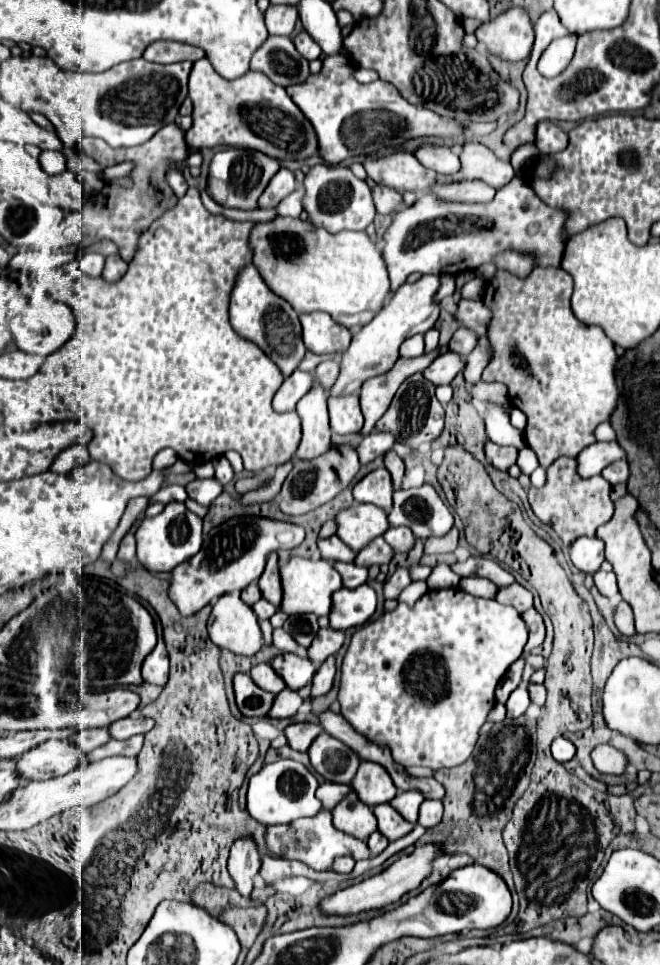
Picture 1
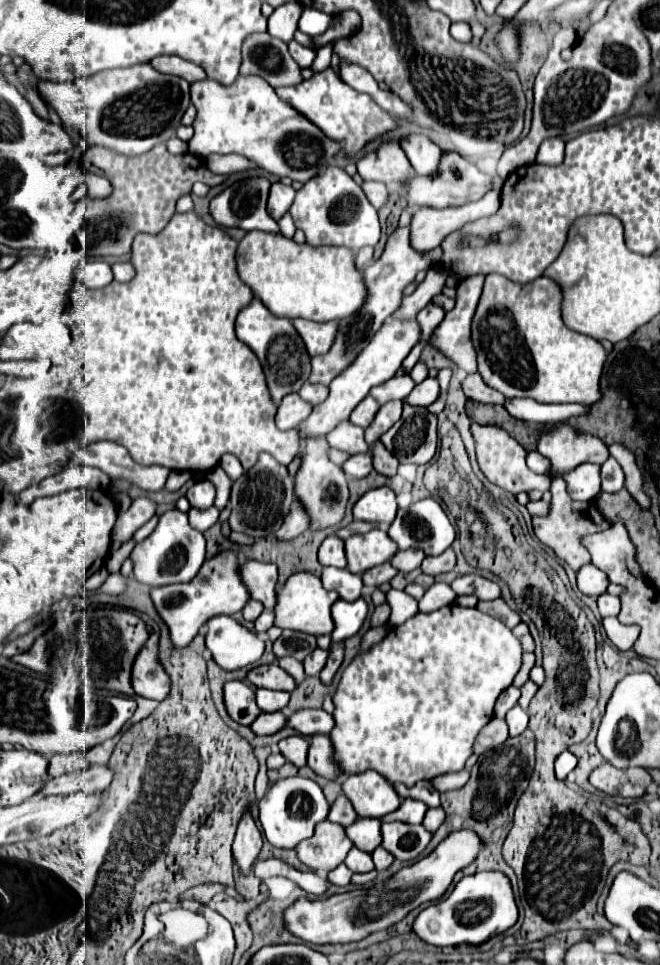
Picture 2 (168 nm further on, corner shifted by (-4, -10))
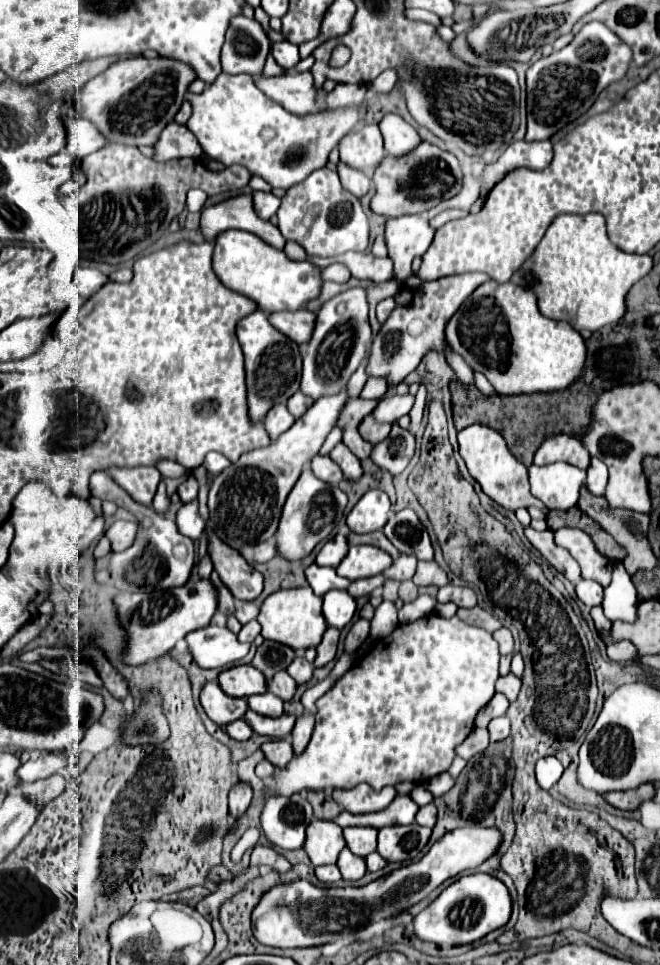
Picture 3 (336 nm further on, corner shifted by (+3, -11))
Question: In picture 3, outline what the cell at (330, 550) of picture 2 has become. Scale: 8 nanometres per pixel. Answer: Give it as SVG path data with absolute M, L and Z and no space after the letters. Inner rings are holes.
M337 534L335 538L331 538L331 540L321 548L321 552L317 554L315 562L317 562L319 566L337 568L337 564L339 564L341 558L345 556L345 550L347 550L347 538L345 538L345 534Z

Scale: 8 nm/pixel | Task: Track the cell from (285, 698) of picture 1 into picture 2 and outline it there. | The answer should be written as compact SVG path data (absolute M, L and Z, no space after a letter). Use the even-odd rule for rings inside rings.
M278 711L278 713L260 713L260 717L256 717L256 721L250 725L250 729L256 735L272 735L278 729L284 727L284 721L286 721L286 715L282 711Z

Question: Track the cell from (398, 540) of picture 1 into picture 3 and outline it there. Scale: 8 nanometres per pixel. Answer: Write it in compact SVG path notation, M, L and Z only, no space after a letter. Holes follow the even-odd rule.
M401 554L387 570L385 570L385 578L393 578L393 580L407 580L415 574L415 566L417 566L417 558L413 554Z

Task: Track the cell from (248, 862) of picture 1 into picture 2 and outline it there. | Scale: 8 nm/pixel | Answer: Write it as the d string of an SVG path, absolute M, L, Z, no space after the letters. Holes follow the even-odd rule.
M244 811L244 817L238 823L238 833L236 833L236 839L232 845L234 859L240 865L242 873L252 871L260 849L262 849L262 835L260 835L250 811Z

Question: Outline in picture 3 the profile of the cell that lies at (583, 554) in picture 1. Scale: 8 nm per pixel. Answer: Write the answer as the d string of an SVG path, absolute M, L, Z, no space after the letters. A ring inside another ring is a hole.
M579 580L575 592L585 606L599 606L603 600L603 586L595 580Z

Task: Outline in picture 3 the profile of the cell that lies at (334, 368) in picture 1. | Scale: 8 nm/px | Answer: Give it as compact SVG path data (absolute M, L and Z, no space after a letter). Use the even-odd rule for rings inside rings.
M295 392L295 394L289 398L287 408L289 408L289 412L291 412L295 418L299 418L299 416L303 416L303 414L307 412L307 408L311 408L313 402L315 402L315 400L309 398L309 396L305 396L303 392Z

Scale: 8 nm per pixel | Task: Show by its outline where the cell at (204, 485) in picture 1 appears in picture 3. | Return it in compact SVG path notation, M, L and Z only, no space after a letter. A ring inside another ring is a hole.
M189 476L177 490L177 494L181 496L181 502L191 502L197 498L197 490L199 490L199 484L195 480L195 476Z

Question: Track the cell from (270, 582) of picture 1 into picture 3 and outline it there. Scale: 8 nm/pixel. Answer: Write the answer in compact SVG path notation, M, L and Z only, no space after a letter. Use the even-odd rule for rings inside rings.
M209 528L209 554L213 568L221 582L231 590L237 600L255 600L263 592L263 574L247 564L247 560L235 550L223 544Z

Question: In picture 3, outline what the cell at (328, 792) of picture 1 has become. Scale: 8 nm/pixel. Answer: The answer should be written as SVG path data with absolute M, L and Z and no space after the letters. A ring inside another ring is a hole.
M397 794L395 800L381 812L369 812L369 814L349 814L341 812L333 822L341 828L347 826L371 826L371 828L381 828L381 826L393 826L393 824L411 824L415 822L419 806L407 796L407 794Z

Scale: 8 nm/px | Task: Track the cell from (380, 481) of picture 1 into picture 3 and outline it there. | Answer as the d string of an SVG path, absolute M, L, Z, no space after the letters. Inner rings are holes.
M369 490L349 512L347 526L357 534L383 530L389 518L389 510L391 510L389 496L383 490Z

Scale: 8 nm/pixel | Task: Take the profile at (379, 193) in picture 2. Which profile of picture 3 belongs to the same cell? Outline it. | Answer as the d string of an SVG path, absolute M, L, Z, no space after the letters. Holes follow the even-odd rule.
M339 162L339 178L341 178L341 184L357 198L363 198L369 192L371 178L365 172L359 172L359 170L345 166L343 162Z

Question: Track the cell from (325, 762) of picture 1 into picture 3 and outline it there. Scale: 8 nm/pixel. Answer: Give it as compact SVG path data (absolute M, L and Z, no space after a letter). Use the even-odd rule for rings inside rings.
M299 716L297 718L297 726L293 728L293 750L295 754L303 754L309 740L311 740L311 734L313 734L313 726L315 726L315 718L313 716Z

